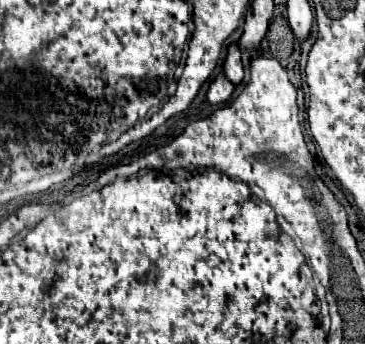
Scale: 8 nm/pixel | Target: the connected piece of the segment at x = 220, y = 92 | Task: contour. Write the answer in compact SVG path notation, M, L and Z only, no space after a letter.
M219 75L219 77L211 83L211 87L209 87L209 91L207 91L207 101L209 101L211 105L223 105L223 103L229 101L231 93L233 93L233 85L229 85L227 77Z

